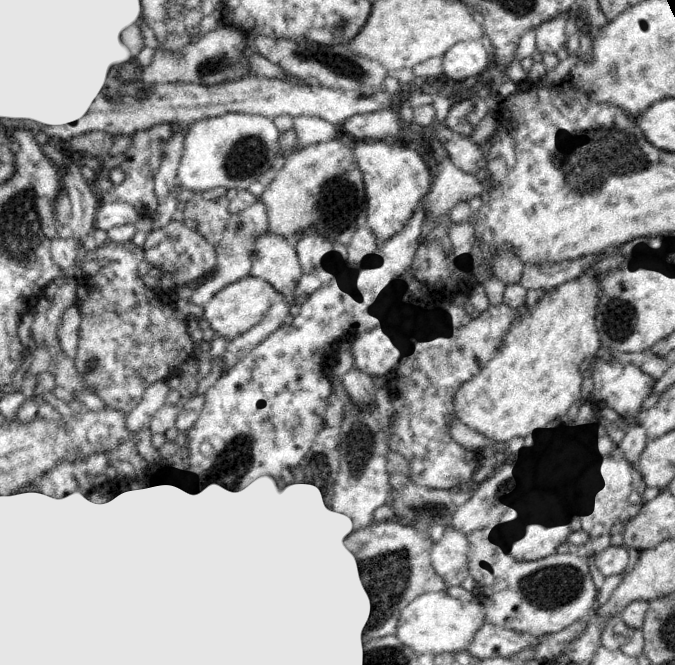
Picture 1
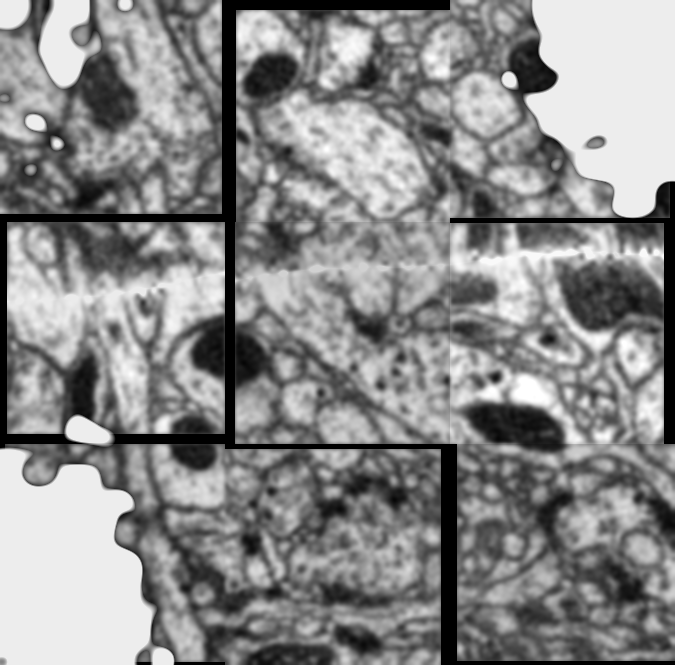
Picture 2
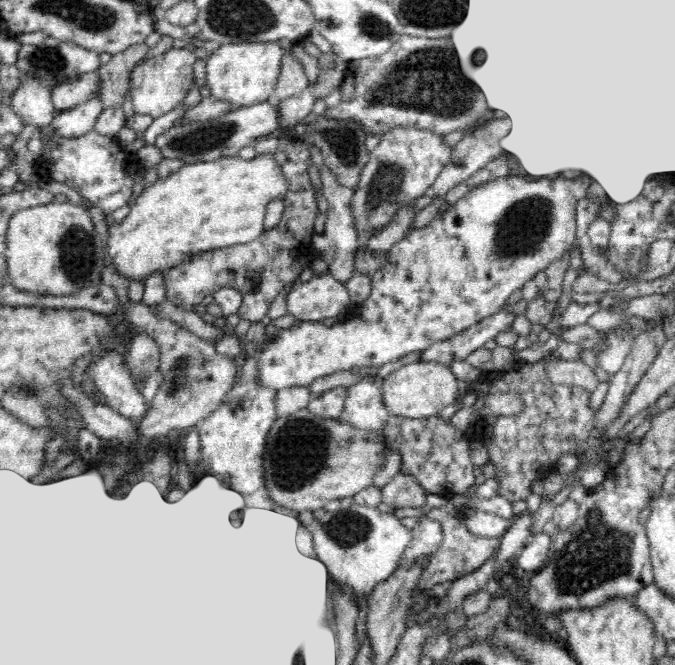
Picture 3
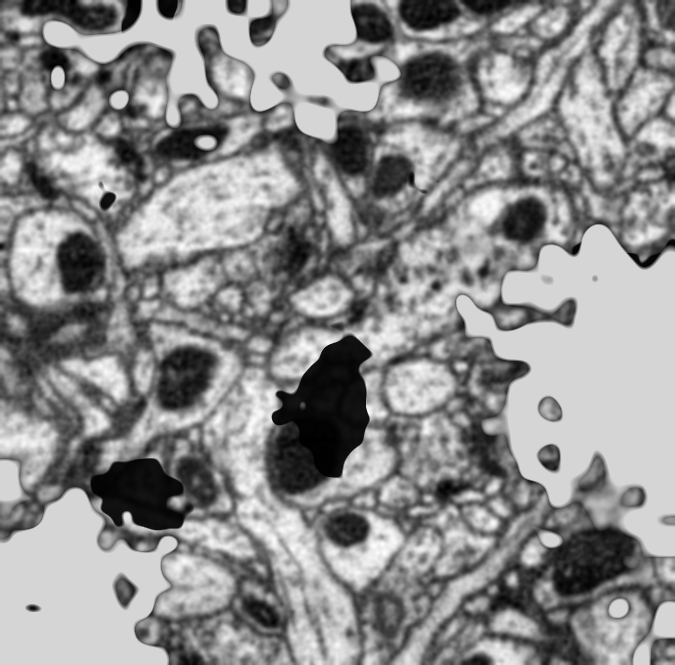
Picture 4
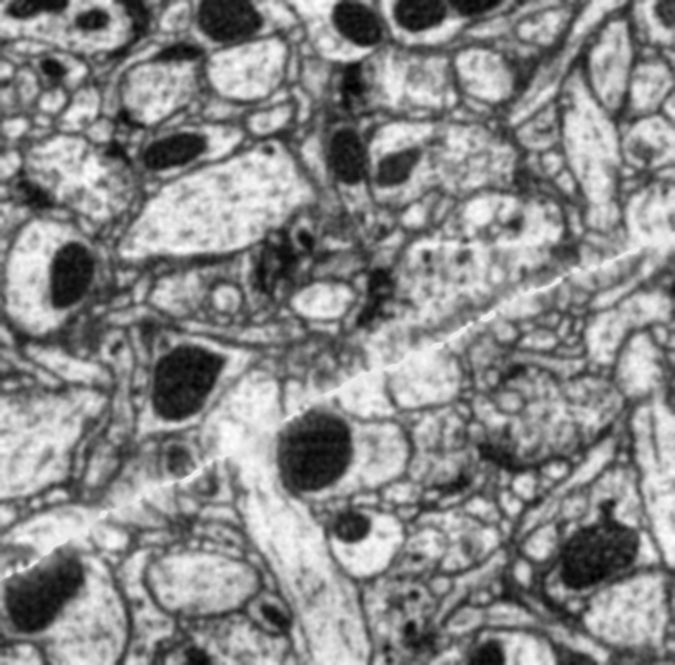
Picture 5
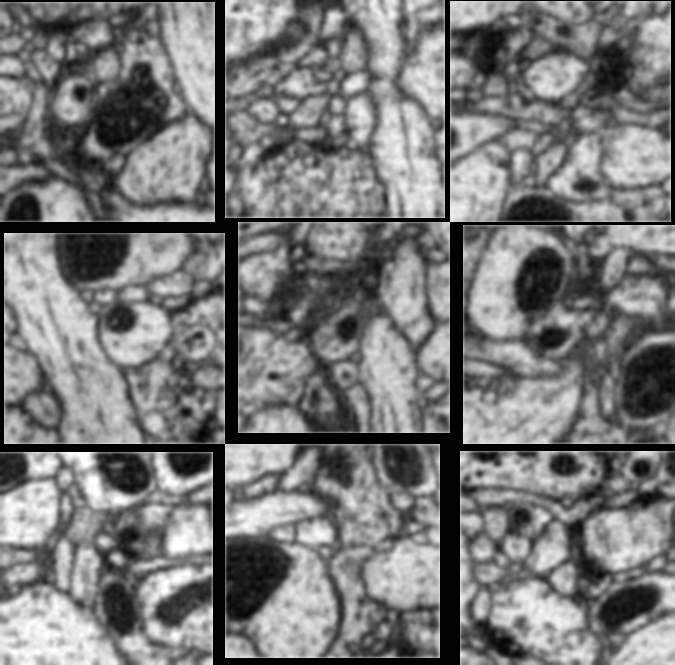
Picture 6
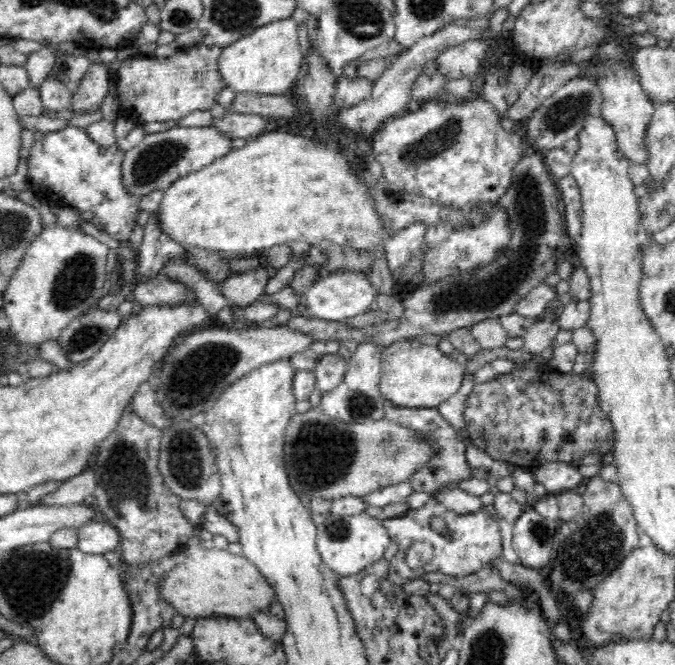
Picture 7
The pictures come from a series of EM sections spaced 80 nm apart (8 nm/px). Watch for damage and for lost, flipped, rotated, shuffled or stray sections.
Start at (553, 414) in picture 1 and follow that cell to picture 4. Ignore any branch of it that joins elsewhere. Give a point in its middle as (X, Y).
(226, 204)

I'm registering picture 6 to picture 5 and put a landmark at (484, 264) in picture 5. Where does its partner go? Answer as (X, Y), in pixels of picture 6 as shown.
(260, 37)

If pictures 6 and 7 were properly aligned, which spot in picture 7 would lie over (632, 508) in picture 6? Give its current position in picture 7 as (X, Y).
(172, 57)

